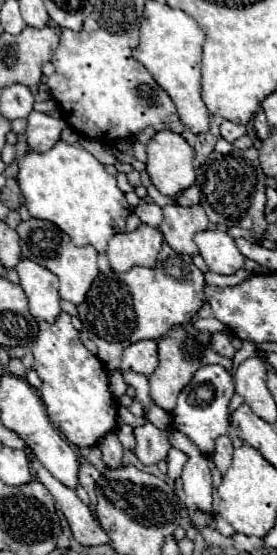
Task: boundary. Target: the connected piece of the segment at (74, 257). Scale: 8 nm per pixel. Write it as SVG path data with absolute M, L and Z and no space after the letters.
M28 219L22 221L16 227L16 233L20 235L20 247L22 247L22 257L32 259L38 265L50 269L58 279L60 279L60 297L64 301L70 301L74 305L80 305L92 285L92 281L98 277L98 263L96 263L96 249L92 245L86 247L76 247L72 241L60 241L60 229L42 219Z

